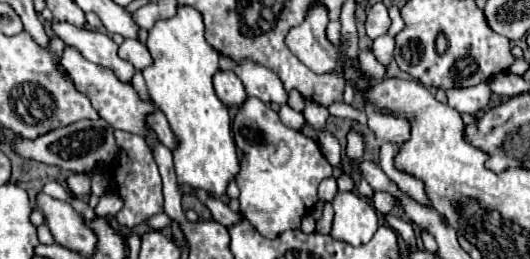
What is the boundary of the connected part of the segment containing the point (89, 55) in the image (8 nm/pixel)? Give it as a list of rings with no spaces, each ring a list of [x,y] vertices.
[[[53,20],[51,24],[53,24],[53,32],[67,46],[73,46],[75,50],[79,50],[83,58],[87,58],[89,62],[101,64],[105,68],[111,68],[119,80],[131,82],[135,68],[117,56],[117,44],[107,34],[101,34],[89,28],[79,28],[69,22]]]

